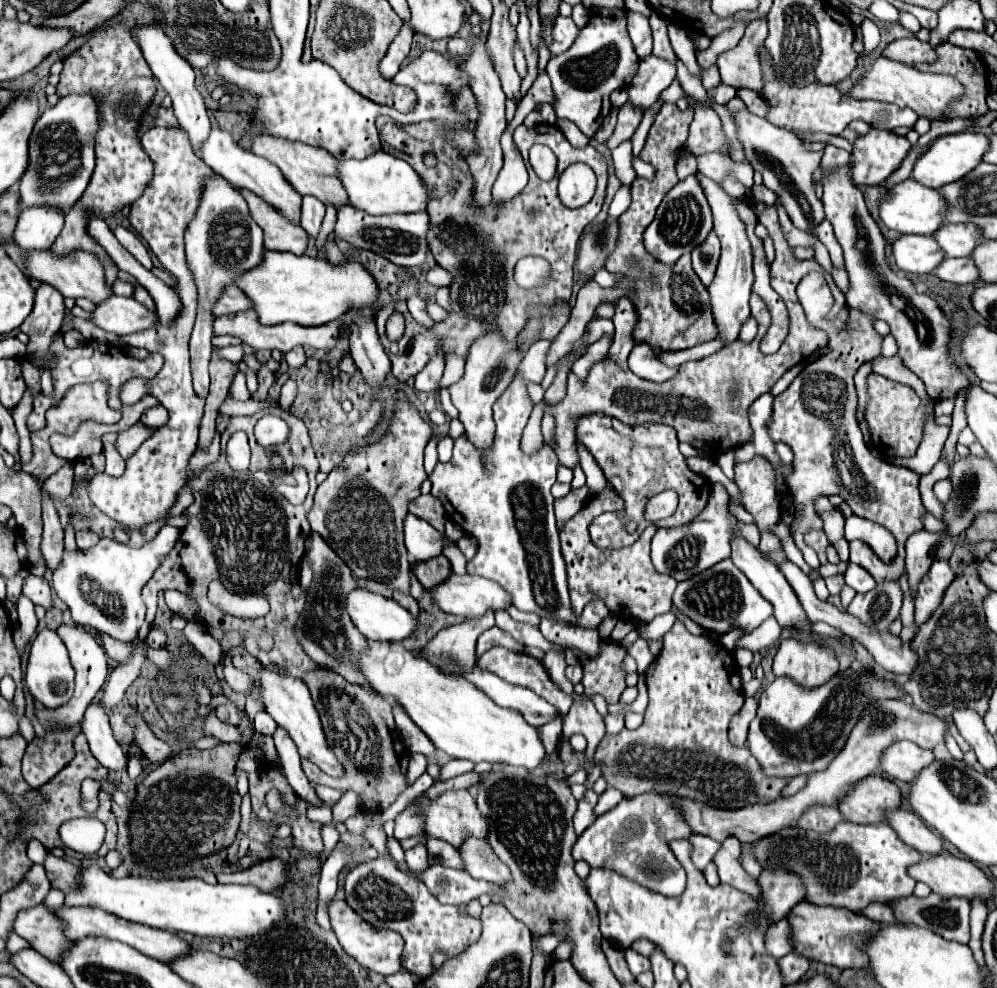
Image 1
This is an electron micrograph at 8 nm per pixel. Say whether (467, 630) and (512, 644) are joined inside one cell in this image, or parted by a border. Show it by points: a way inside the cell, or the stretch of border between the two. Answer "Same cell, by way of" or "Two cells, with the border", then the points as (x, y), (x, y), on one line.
Two cells, with the border (477, 658), (475, 648), (478, 637), (480, 637), (480, 635), (482, 635), (484, 631), (487, 631), (488, 629), (491, 629), (495, 626)

